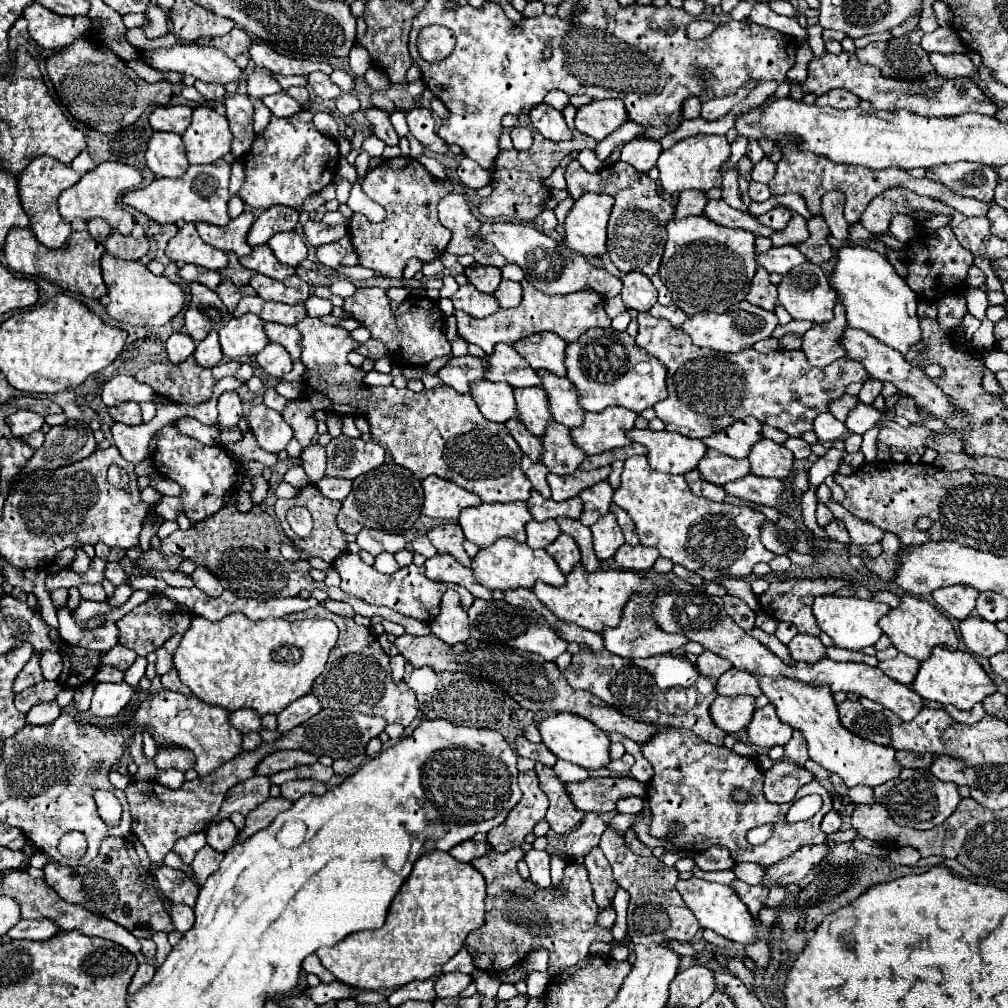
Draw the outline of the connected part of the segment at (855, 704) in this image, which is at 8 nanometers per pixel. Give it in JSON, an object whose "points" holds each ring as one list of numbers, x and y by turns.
{"points":[[845,699,839,709,839,719,845,729,855,733,861,739,879,743,879,745,889,745,889,723,883,721,879,723,879,713,871,713,863,709,859,701,849,701]]}

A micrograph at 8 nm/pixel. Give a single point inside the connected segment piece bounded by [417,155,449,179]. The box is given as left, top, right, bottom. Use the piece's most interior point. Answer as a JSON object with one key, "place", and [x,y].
{"place":[436,169]}

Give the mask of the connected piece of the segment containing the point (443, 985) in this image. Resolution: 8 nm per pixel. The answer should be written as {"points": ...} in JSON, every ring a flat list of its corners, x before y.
{"points":[[459,971,443,973,435,981,435,993,437,997,457,997,467,985,471,983,471,977]]}

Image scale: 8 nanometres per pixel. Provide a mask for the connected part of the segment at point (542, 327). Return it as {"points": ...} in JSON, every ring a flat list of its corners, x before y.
{"points":[[521,281,523,287,523,301,515,309,499,309,497,313,485,317,485,319,473,319,471,315,465,315,463,311,453,311,453,317,457,321,457,333,473,345,479,345,487,355,493,353,493,347,497,343,509,343,513,345,521,337,529,337,533,333,541,331,553,331,557,333,563,341,575,341,579,339,581,333,585,333,591,327,609,327,611,319,607,317,603,305,603,297,599,297,595,291,581,291,573,295,545,295,533,289,529,281]]}

